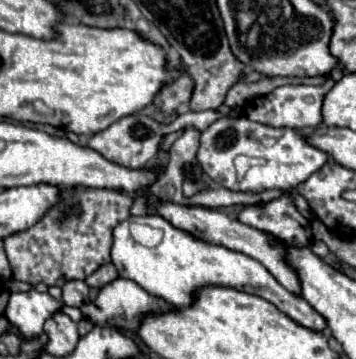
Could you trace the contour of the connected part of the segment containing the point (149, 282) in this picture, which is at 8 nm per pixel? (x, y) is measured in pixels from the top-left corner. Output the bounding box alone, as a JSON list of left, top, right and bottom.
[112,214,328,332]

